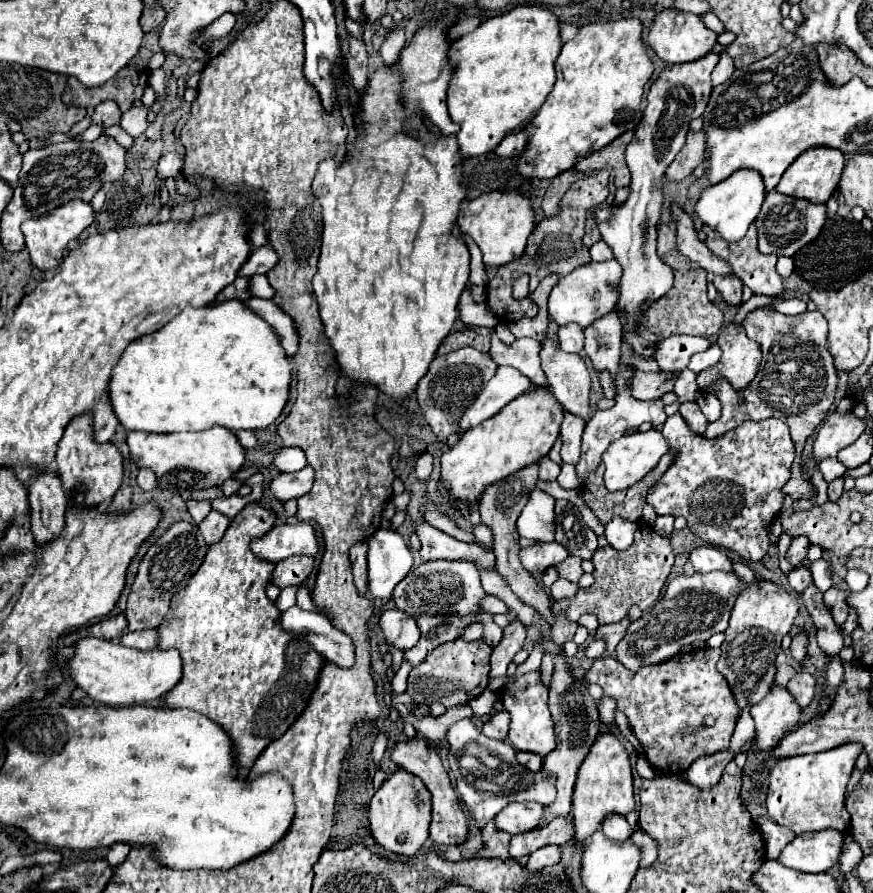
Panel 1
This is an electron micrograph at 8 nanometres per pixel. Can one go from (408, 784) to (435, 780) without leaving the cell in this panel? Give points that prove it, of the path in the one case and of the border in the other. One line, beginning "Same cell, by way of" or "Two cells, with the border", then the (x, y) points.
Two cells, with the border (400, 769), (418, 776), (430, 791), (431, 824), (429, 827), (429, 838)

